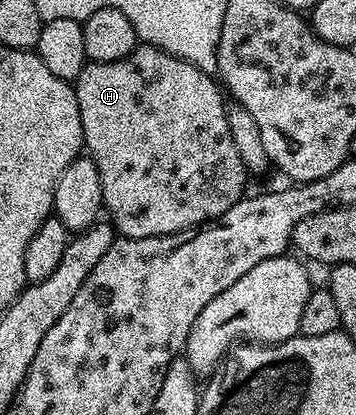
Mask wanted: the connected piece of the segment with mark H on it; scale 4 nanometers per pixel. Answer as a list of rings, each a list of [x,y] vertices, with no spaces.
[[[139,45],[135,50],[130,51],[124,59],[108,63],[88,62],[73,80],[77,109],[81,113],[83,146],[86,154],[97,165],[97,173],[101,177],[103,211],[111,226],[122,238],[144,239],[158,235],[172,235],[178,231],[187,231],[190,227],[200,227],[202,223],[209,223],[212,219],[221,217],[232,205],[244,198],[243,186],[246,185],[247,179],[249,180],[249,172],[241,161],[241,153],[237,153],[237,145],[233,145],[233,137],[229,133],[228,104],[223,103],[224,92],[221,90],[220,84],[211,78],[212,76],[208,72],[197,69],[189,61],[173,57],[156,47]]]

